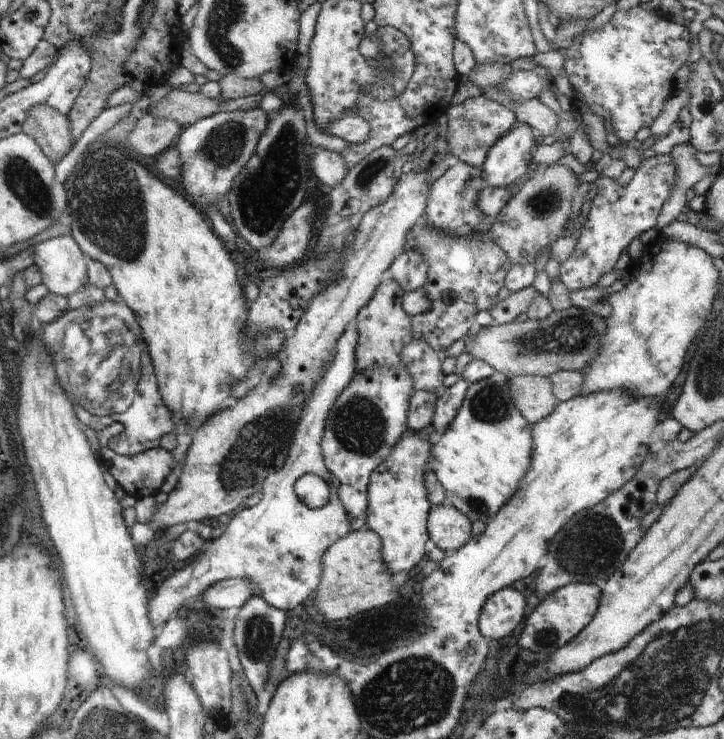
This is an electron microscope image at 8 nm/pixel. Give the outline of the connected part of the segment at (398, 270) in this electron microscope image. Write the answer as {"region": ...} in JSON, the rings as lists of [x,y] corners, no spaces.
{"region":[[[406,249],[402,254],[398,254],[390,265],[390,274],[407,293],[424,286],[428,269],[420,251]]]}

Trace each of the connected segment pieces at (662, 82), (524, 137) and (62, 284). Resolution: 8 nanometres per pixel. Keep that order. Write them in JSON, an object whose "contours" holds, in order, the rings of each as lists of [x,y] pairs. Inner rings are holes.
{"contours":[[[[637,5],[634,9],[630,9],[629,11],[622,9],[617,10],[613,14],[612,18],[610,18],[610,20],[608,20],[608,22],[606,22],[603,26],[598,27],[595,30],[588,31],[583,35],[574,37],[570,47],[565,49],[563,68],[565,69],[569,81],[574,88],[574,96],[576,96],[574,97],[574,100],[582,100],[582,102],[587,104],[588,108],[590,108],[594,114],[602,116],[604,121],[606,119],[612,120],[613,133],[616,134],[620,140],[623,140],[626,145],[633,145],[635,144],[636,132],[638,132],[640,128],[650,128],[654,120],[660,116],[660,112],[662,112],[664,104],[666,104],[668,99],[671,98],[672,77],[676,74],[677,70],[680,70],[682,66],[686,66],[686,64],[688,64],[688,55],[690,54],[690,50],[691,40],[687,27],[673,22],[669,16],[661,13],[660,11],[642,9]]],[[[524,123],[524,126],[520,126],[519,128],[509,130],[502,138],[499,138],[488,151],[486,160],[481,167],[483,179],[488,185],[504,188],[519,182],[528,174],[528,162],[532,160],[530,148],[537,144],[537,141],[537,135],[535,135],[535,132],[527,123]]],[[[72,234],[39,242],[33,247],[42,284],[50,293],[68,298],[87,284],[85,254]]]]}

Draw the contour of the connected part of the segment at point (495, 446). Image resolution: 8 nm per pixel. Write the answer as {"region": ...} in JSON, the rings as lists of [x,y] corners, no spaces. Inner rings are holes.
{"region":[[[496,372],[471,384],[461,403],[462,406],[450,426],[439,437],[434,437],[428,468],[444,487],[447,504],[456,507],[471,523],[480,520],[486,524],[514,496],[526,471],[531,467],[533,425],[515,407],[509,376],[504,373]]]}

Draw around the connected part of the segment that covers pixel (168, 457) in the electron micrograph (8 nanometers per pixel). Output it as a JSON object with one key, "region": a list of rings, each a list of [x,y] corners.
{"region":[[[120,423],[111,424],[103,428],[100,432],[97,432],[100,453],[102,454],[100,462],[106,466],[110,474],[114,477],[114,480],[130,496],[141,499],[148,495],[156,495],[160,492],[160,487],[164,484],[164,480],[168,478],[169,474],[172,474],[172,469],[177,464],[174,461],[174,457],[172,457],[172,453],[168,452],[165,448],[156,447],[155,449],[150,449],[137,455],[119,455],[108,447],[108,442],[110,442],[110,438],[118,436],[121,432],[124,432],[124,425]]]}

